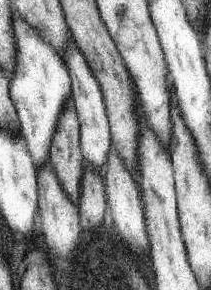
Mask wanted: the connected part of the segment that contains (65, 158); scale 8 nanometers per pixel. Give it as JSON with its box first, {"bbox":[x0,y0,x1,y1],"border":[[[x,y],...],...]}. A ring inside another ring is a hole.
{"bbox":[49,96,85,206],"border":[[[73,96],[67,101],[63,114],[59,117],[49,157],[63,191],[67,191],[73,205],[78,206],[85,161],[82,153],[81,124]]]}

